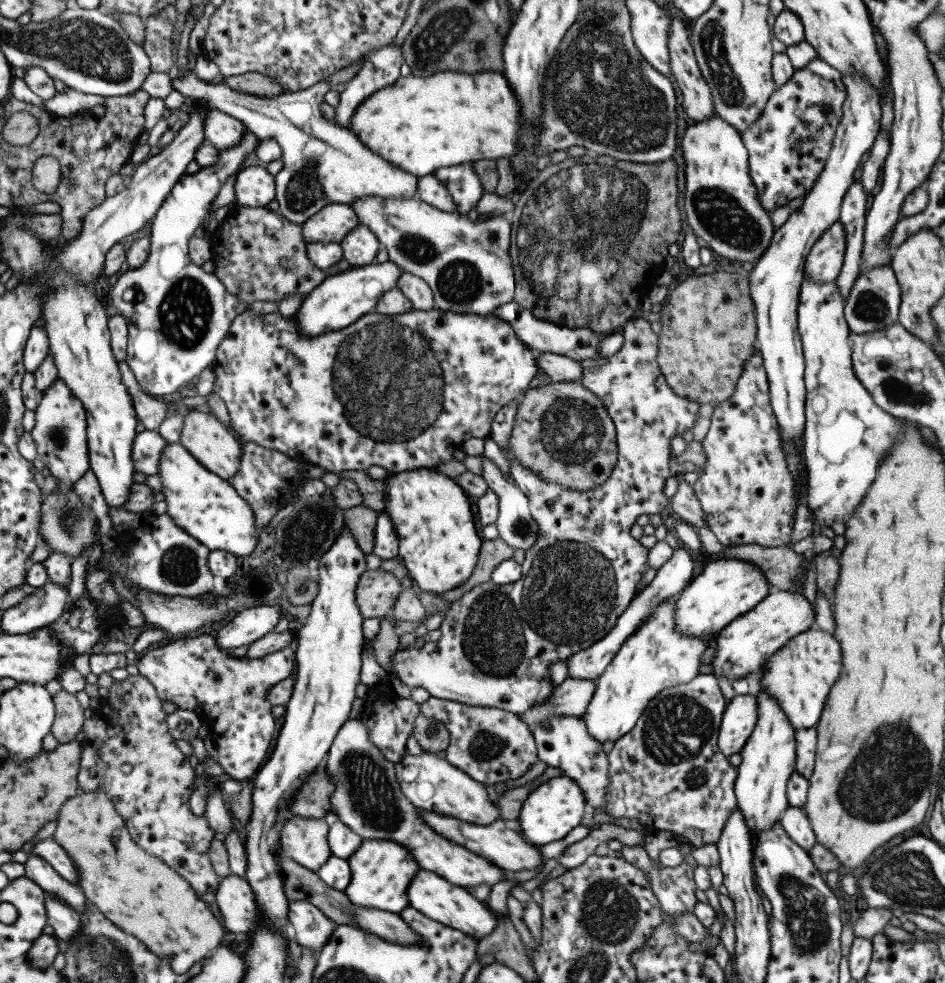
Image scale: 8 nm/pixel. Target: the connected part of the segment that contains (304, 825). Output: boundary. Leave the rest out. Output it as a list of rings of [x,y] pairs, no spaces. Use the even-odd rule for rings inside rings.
[[[290,816],[280,832],[280,848],[286,856],[316,873],[333,855],[327,841],[328,832],[329,827],[324,818]]]

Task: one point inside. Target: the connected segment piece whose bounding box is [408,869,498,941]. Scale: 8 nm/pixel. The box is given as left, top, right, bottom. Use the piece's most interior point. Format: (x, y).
(448, 904)

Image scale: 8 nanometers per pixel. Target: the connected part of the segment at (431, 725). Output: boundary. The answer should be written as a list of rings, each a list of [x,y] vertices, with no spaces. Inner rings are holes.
[[[422,712],[416,715],[411,735],[414,735],[424,751],[436,753],[448,748],[449,733],[445,725]]]

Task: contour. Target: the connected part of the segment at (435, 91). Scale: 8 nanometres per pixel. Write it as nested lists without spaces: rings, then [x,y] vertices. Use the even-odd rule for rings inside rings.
[[[442,72],[430,74],[426,78],[414,76],[400,77],[394,83],[376,90],[368,96],[352,115],[352,132],[360,142],[382,156],[396,168],[404,168],[416,178],[433,174],[436,169],[457,164],[473,163],[482,159],[508,158],[518,155],[522,141],[522,125],[519,103],[515,98],[506,76],[500,72],[480,72],[462,74],[462,72]]]

